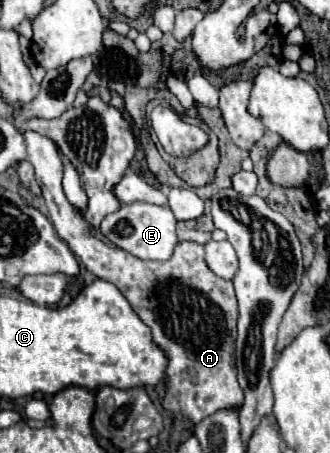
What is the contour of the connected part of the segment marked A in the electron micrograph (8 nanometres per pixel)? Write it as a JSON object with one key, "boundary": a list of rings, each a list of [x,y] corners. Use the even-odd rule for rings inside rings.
{"boundary":[[[34,130],[22,132],[28,144],[28,160],[36,170],[36,180],[42,188],[50,220],[60,238],[98,278],[120,288],[136,314],[150,326],[154,342],[168,356],[168,388],[162,406],[170,412],[180,412],[186,418],[200,422],[220,408],[240,408],[244,402],[236,380],[234,340],[236,340],[236,294],[230,280],[218,278],[204,262],[204,246],[196,242],[178,242],[176,254],[166,262],[140,260],[130,252],[108,246],[98,238],[88,238],[86,222],[62,192],[62,162],[56,144]]]}

